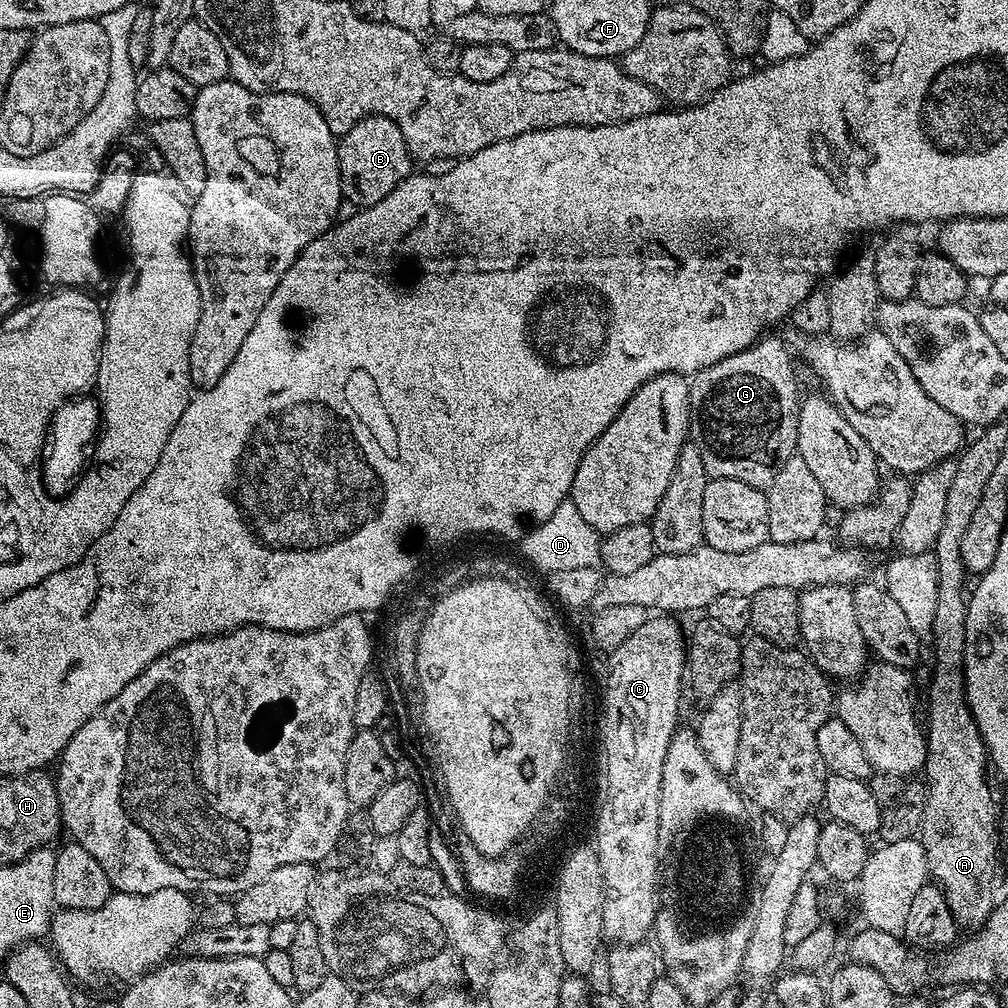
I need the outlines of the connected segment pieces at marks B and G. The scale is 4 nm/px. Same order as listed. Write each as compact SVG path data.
M367 116L359 120L347 134L339 137L336 153L342 196L356 203L359 209L382 202L390 190L414 172L414 157L410 154L402 130L385 116Z
M765 334L746 350L734 354L730 358L722 358L722 362L714 362L714 366L704 368L701 372L691 377L688 386L688 419L690 421L690 440L698 446L698 454L702 454L702 466L706 466L709 477L712 478L734 478L738 482L746 482L746 486L766 490L774 482L778 470L796 455L796 443L798 442L798 414L800 413L800 402L802 392L796 389L796 368L792 365L792 356L788 348L772 334Z

